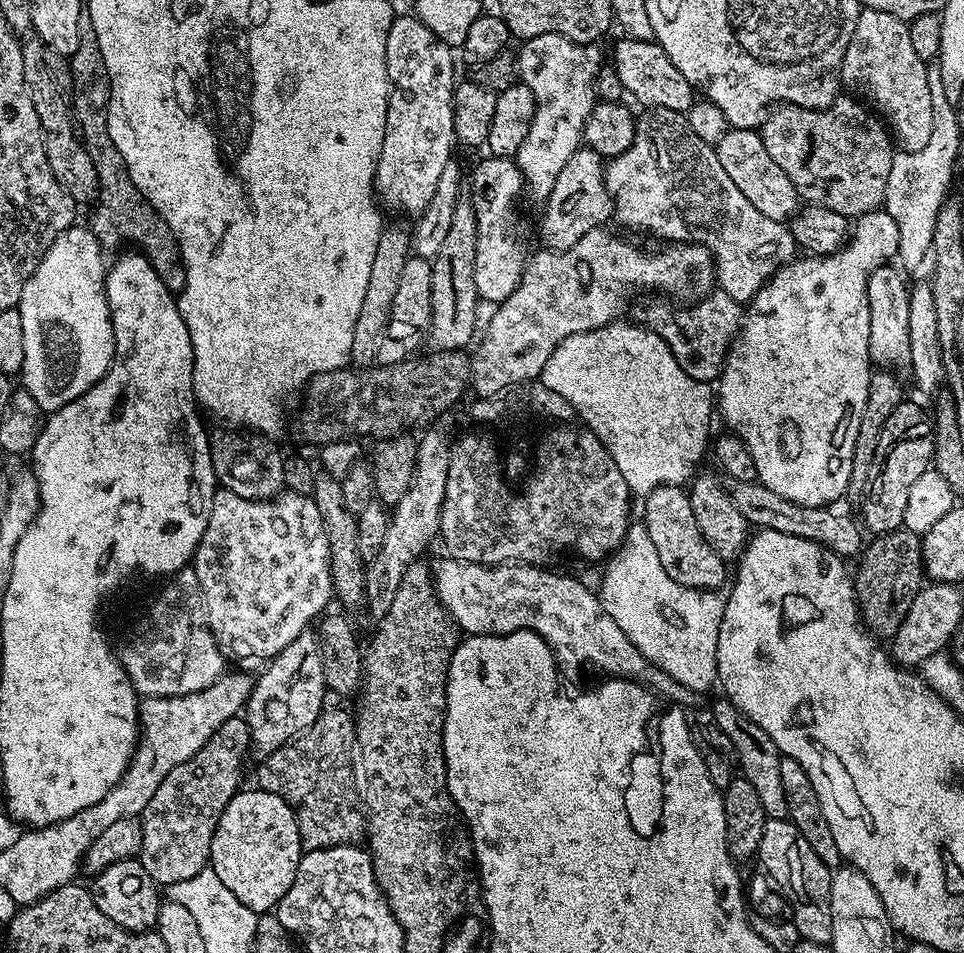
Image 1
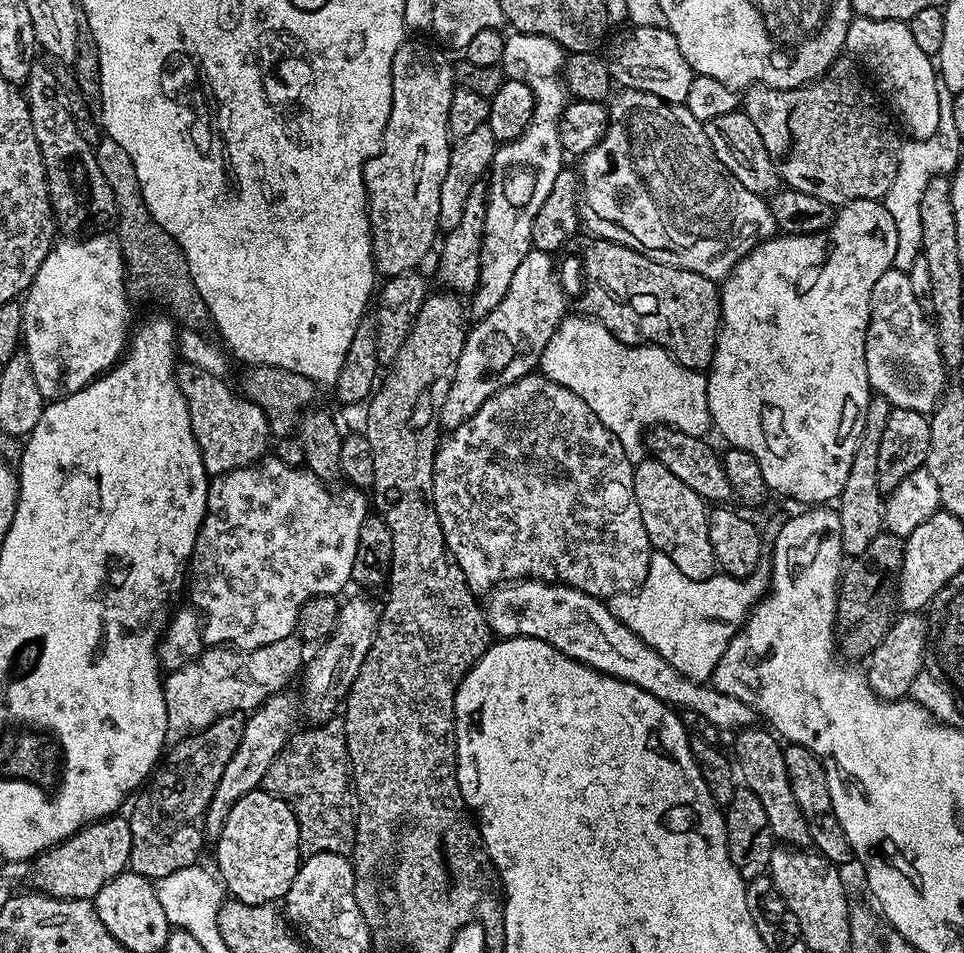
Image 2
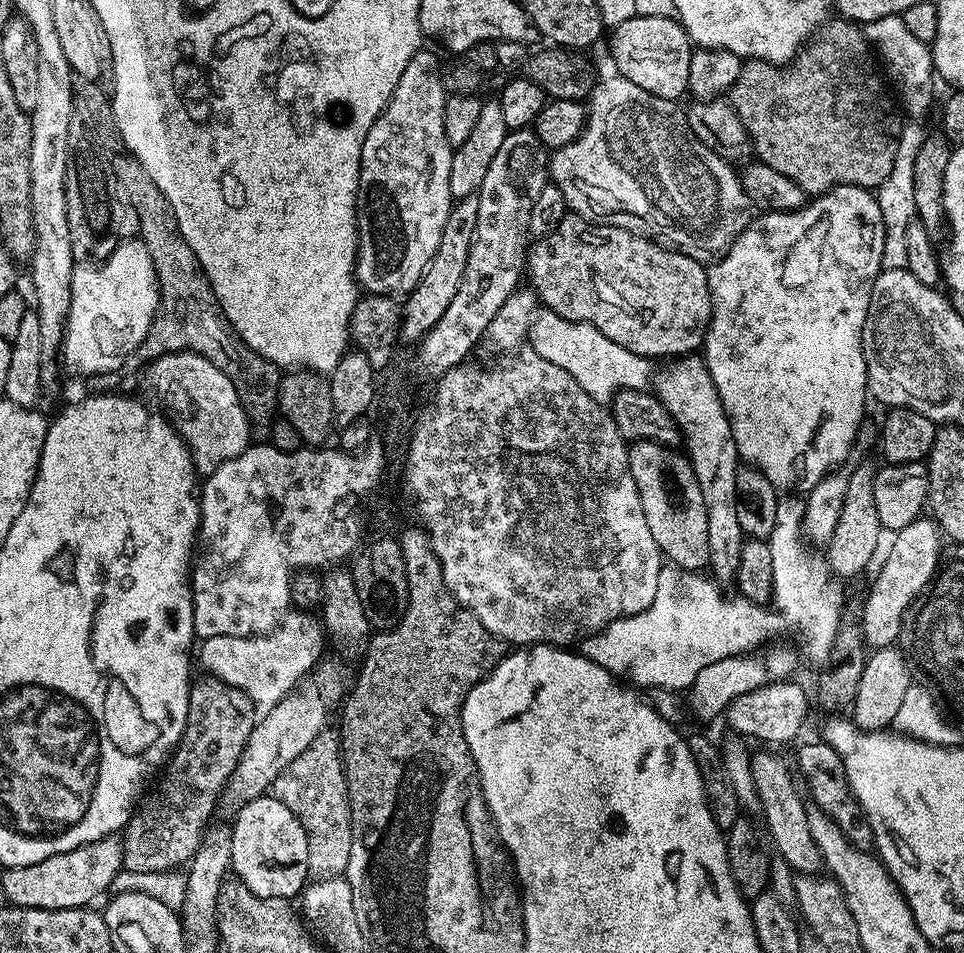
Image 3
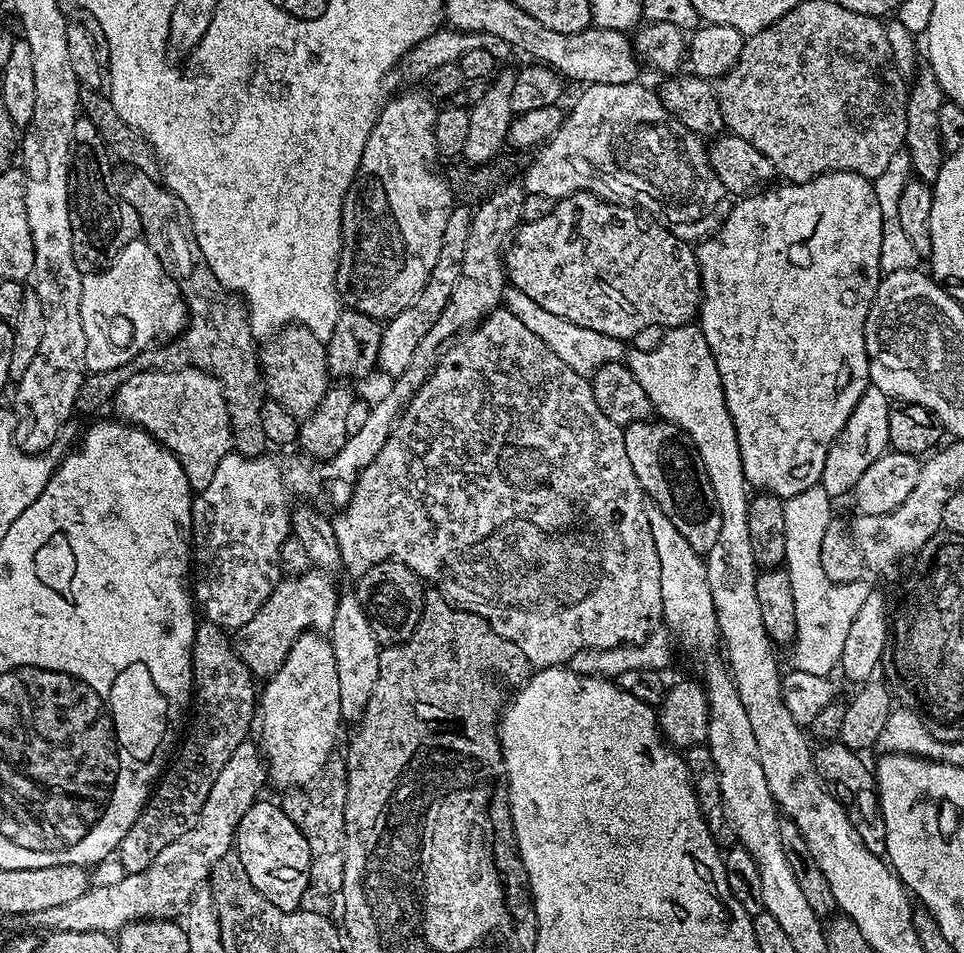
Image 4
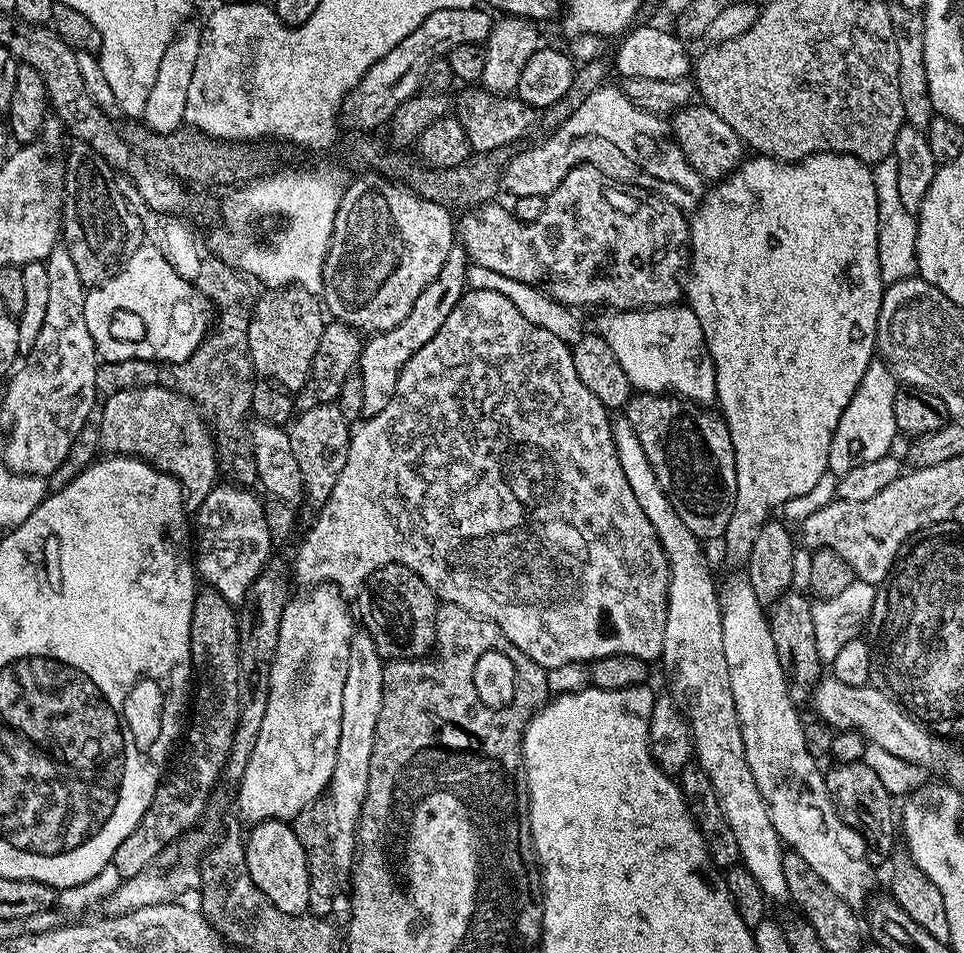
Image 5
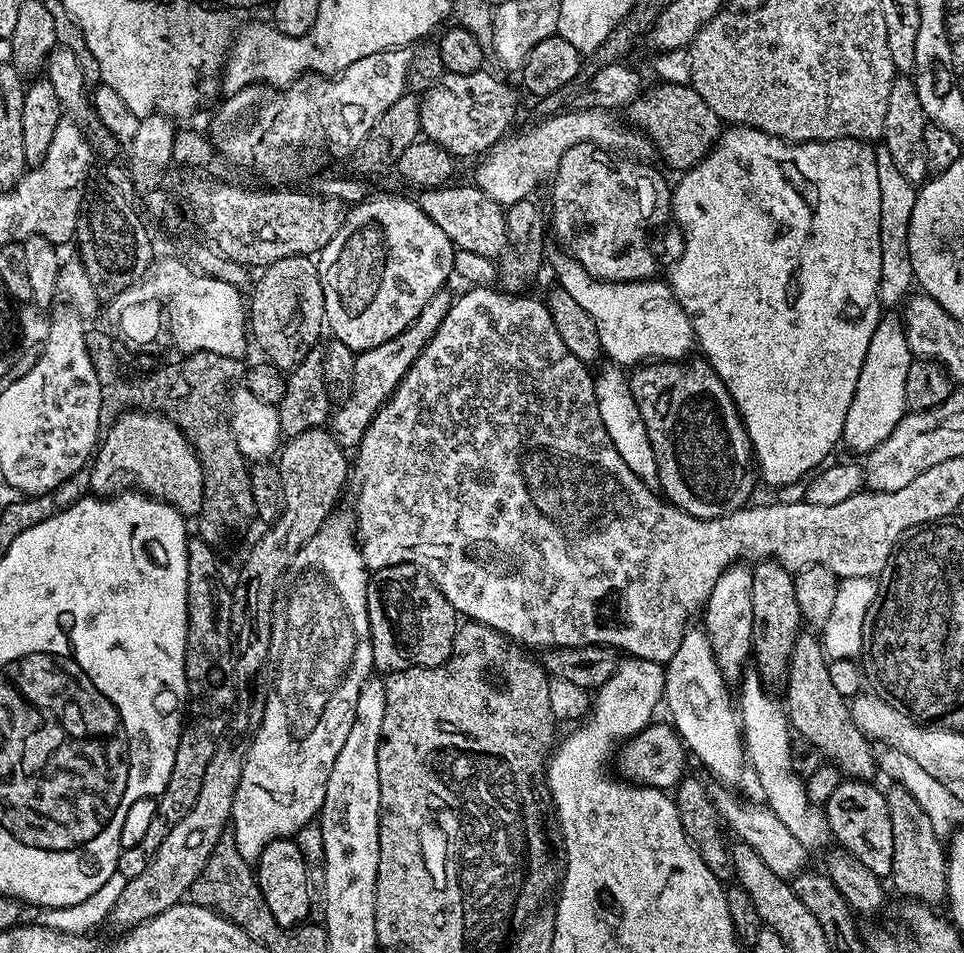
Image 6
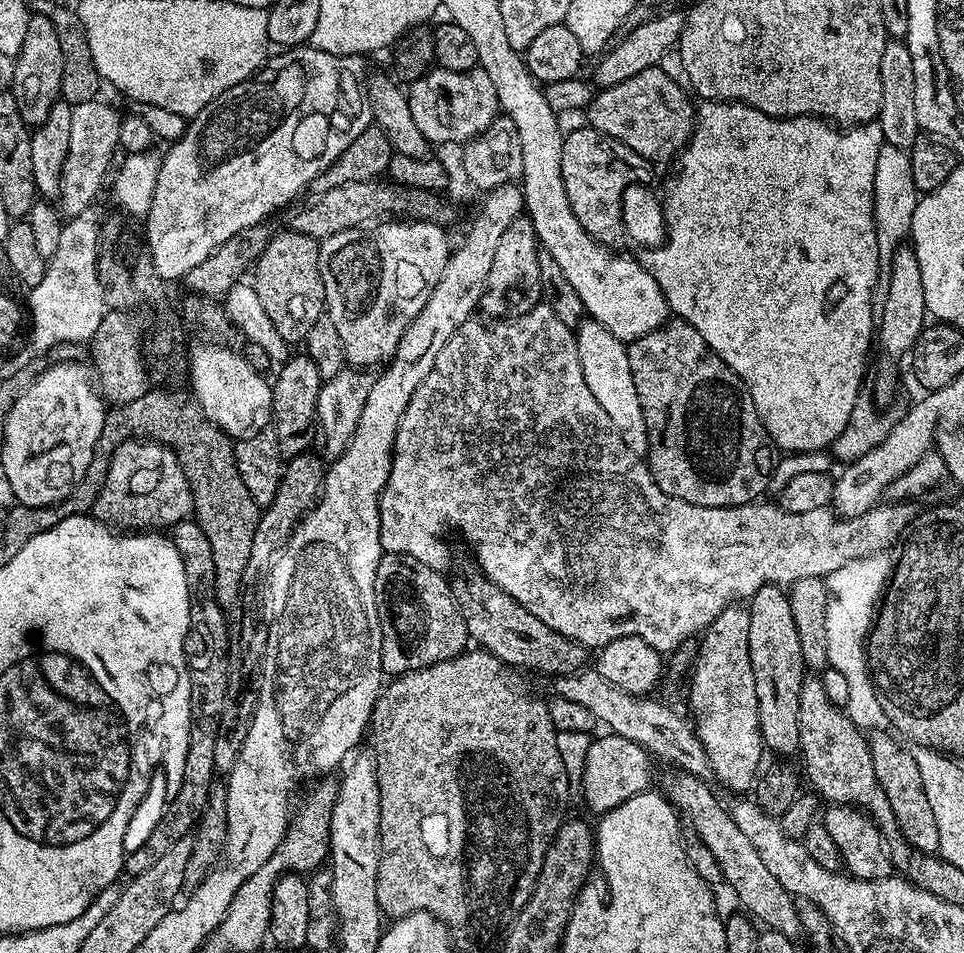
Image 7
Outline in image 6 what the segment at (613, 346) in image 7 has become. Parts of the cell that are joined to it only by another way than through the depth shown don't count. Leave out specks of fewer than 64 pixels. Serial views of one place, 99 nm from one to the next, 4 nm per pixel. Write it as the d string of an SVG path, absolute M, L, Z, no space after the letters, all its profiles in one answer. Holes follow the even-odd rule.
M611 362L595 373L596 401L598 414L602 414L602 426L606 426L606 434L610 434L610 442L614 442L614 450L618 450L622 462L634 470L634 474L644 484L652 486L658 481L658 462L654 458L654 446L650 446L650 434L646 434L646 422L642 422L642 414L638 410L638 402L634 402L632 385L623 367Z

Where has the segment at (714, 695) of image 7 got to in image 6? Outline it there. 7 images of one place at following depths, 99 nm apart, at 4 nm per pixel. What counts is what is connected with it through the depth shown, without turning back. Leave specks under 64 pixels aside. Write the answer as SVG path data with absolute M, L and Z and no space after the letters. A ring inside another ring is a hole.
M747 563L730 565L710 590L710 598L702 609L702 627L714 650L718 670L729 686L739 685L752 653L752 627L754 626L754 602L750 602L752 568Z

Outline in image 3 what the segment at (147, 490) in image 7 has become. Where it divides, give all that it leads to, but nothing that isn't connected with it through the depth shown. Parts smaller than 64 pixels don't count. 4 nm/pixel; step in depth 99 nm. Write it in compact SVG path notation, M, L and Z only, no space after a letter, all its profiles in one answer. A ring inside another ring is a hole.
M171 352L147 365L147 372L148 384L156 395L155 403L171 420L172 427L178 435L184 439L188 453L192 455L197 477L207 478L210 474L214 474L214 470L218 470L222 462L230 462L230 458L238 458L238 454L245 452L253 443L254 425L248 411L238 398L238 390L234 390L234 382L230 382L230 378L226 378L226 374L222 374L222 370L214 366L214 362L193 352Z

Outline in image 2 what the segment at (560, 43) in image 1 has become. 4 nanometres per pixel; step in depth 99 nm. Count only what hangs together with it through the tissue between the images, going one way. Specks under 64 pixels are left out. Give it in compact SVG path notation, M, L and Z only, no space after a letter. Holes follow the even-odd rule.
M523 30L517 31L517 36L508 36L502 46L502 58L499 67L505 77L530 82L538 94L538 114L534 118L534 126L526 130L526 134L513 136L505 139L498 150L498 158L494 158L492 175L488 177L482 191L484 194L484 213L482 214L482 230L480 238L476 242L476 261L472 264L472 284L468 287L468 294L464 297L460 308L460 320L458 322L465 328L465 333L476 332L490 318L498 312L502 302L510 296L510 290L514 288L514 274L518 274L522 262L526 262L528 257L533 255L534 249L534 214L540 200L550 190L550 186L561 175L560 159L562 153L560 148L554 143L553 125L558 116L558 106L556 108L556 82L558 86L558 64L556 68L557 49L553 48L547 40L532 35L531 32Z

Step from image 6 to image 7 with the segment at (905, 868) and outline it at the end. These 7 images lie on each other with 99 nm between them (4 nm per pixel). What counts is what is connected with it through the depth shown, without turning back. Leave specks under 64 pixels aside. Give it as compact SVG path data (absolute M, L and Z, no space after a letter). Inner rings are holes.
M890 736L871 737L872 757L874 758L874 774L878 774L878 782L882 790L886 790L886 799L894 810L894 818L898 822L898 830L920 852L939 853L937 820L933 808L923 789L922 774L913 753L898 744Z

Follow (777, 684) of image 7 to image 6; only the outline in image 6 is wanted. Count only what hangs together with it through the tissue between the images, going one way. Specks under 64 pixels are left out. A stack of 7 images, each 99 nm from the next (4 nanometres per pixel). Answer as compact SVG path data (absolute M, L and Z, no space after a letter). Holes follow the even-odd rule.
M774 558L761 560L752 568L750 602L754 602L754 626L751 655L754 657L755 671L760 673L760 679L768 686L783 685L787 681L794 642L802 631L798 597L794 595L795 581L795 575Z

